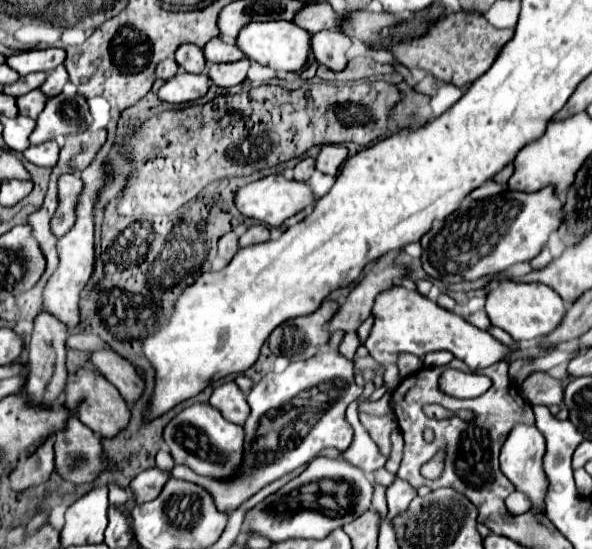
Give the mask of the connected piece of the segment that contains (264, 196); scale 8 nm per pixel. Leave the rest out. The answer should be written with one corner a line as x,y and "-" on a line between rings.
268,175
258,181
252,181
244,187
240,187
234,197
234,205
244,217
256,219
270,227
280,227
288,217
296,215
310,203
312,203
312,191
306,187
306,183
286,181
282,175

